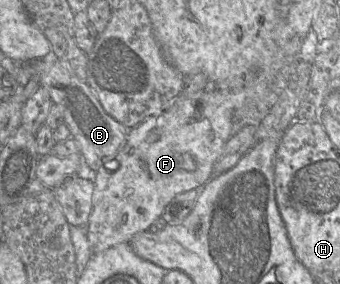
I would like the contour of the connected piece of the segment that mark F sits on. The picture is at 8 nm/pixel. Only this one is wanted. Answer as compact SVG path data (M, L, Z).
M199 91L182 93L160 113L129 129L125 145L116 155L119 167L115 171L101 167L97 171L92 196L92 211L86 226L91 255L119 243L129 243L139 232L146 231L162 216L165 207L178 194L200 189L213 177L214 166L225 143L232 136L232 116L245 103L245 91L239 93Z

